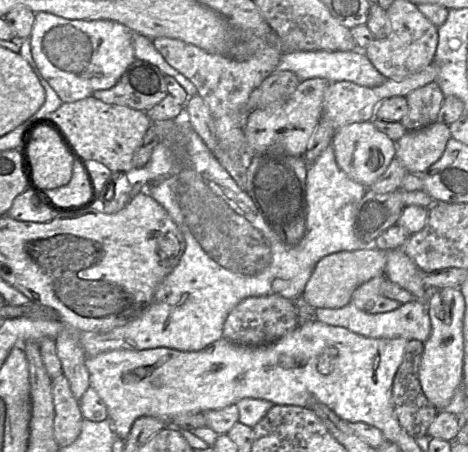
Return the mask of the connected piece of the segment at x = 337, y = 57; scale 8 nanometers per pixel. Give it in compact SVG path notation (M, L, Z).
M356 49L347 52L328 51L285 51L275 71L291 71L303 81L311 78L323 78L329 83L350 81L361 86L376 87L384 83L383 76L370 62L364 50Z

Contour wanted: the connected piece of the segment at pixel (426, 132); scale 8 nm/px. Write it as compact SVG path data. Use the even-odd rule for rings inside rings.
M434 122L416 130L407 131L396 142L396 157L412 174L421 175L436 163L451 138L449 125Z

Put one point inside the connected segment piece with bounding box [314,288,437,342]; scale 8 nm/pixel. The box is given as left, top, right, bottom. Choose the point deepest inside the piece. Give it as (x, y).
(411, 320)

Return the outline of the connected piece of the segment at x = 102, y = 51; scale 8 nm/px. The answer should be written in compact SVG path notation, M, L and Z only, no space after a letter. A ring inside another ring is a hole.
M48 12L35 13L29 37L32 58L51 88L63 103L92 96L94 91L113 87L134 60L156 66L164 75L173 77L189 97L197 95L194 84L171 67L155 49L151 39L111 20L71 20Z

